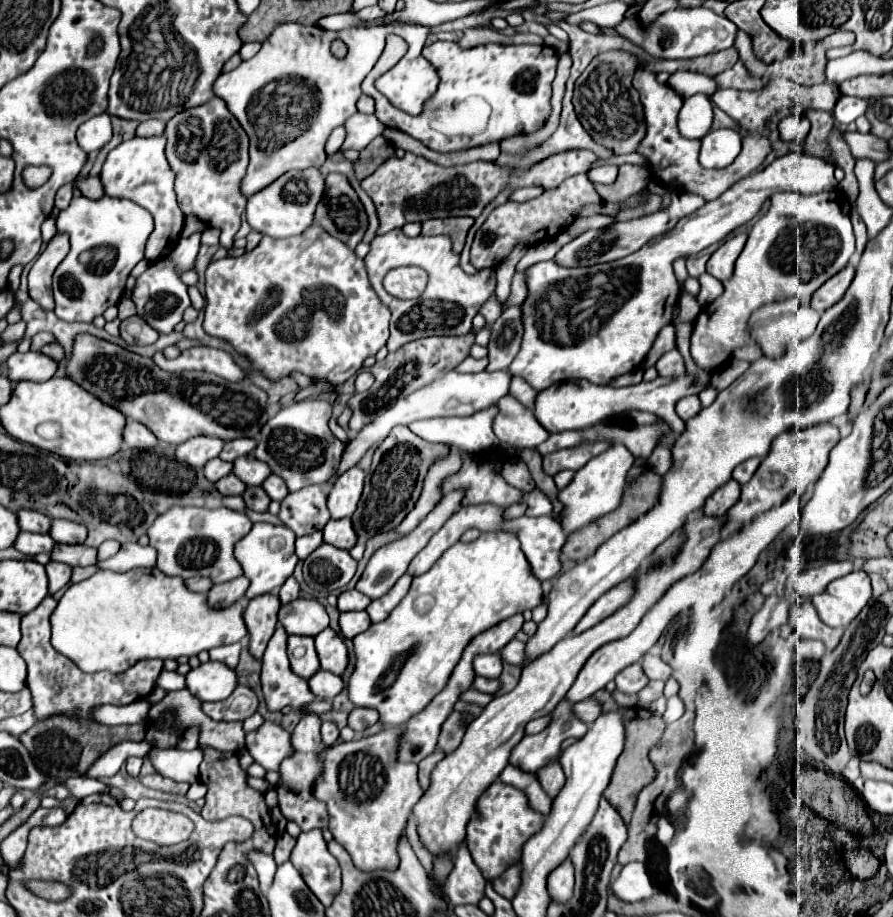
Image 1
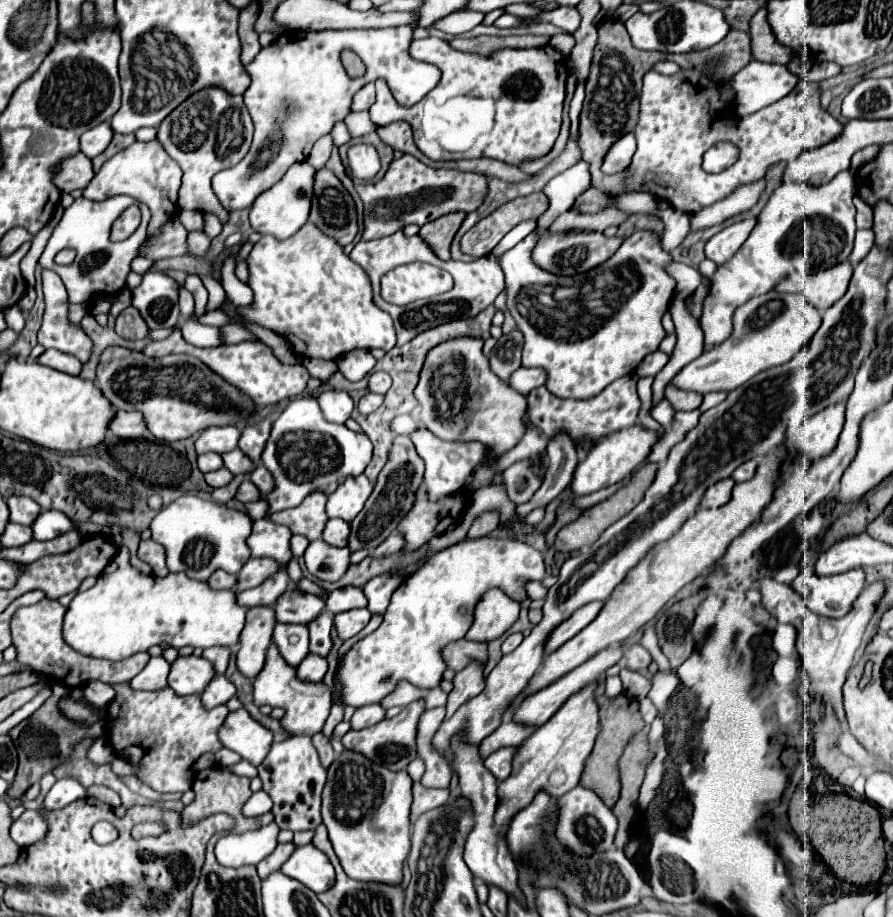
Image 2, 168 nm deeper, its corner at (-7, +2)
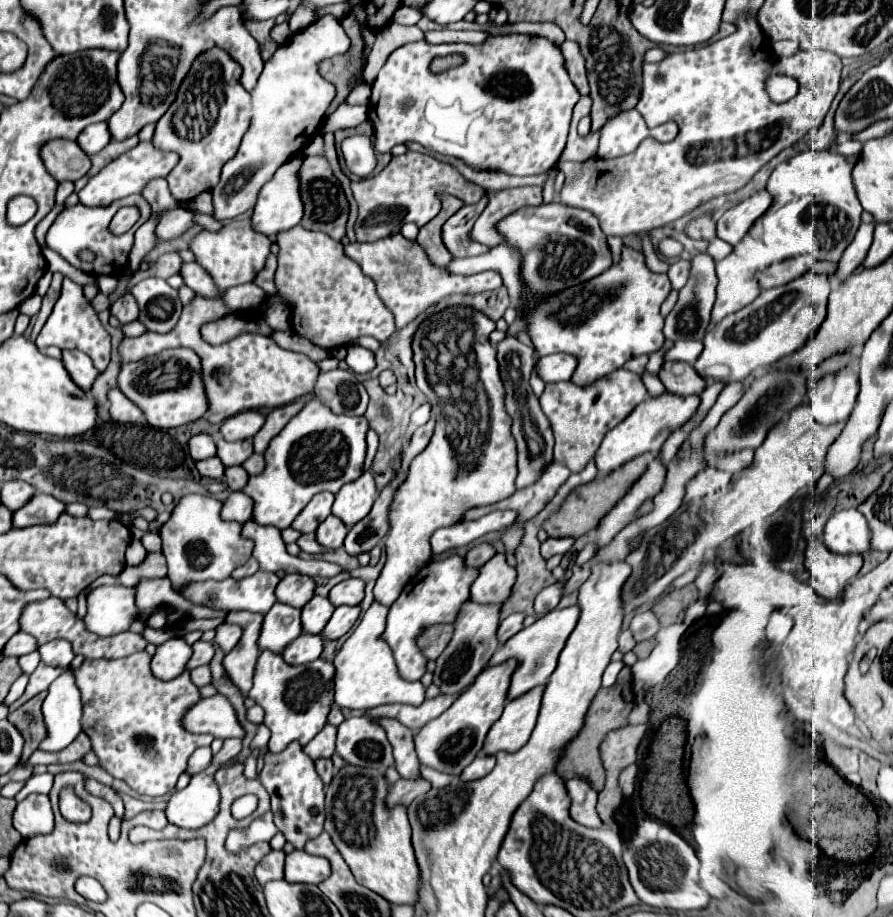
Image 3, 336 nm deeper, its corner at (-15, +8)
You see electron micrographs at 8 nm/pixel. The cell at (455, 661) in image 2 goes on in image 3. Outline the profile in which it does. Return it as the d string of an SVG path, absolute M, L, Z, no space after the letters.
M434 625L432 629L428 629L428 633L420 637L420 647L424 649L424 655L430 661L438 659L444 653L448 641L452 641L452 633L454 633L452 625Z

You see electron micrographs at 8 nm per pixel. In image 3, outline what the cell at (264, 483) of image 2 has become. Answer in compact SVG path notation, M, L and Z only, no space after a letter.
M254 453L246 463L244 463L244 469L250 473L250 475L260 475L266 467L266 461L264 461L264 455L258 455Z

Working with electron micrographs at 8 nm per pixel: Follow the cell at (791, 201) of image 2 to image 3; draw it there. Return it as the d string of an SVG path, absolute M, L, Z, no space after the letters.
M802 151L774 169L766 187L772 195L770 209L752 225L734 251L716 263L718 297L708 329L714 329L726 315L736 313L760 295L756 275L762 269L804 253L818 261L838 261L842 257L860 227L862 215L862 205L852 181L852 169L852 161L828 151Z

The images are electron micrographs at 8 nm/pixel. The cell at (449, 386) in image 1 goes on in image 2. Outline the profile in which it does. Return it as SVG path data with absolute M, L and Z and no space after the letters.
M520 367L512 379L508 381L510 387L514 387L516 391L520 391L522 395L528 395L528 391L544 385L548 379L546 371L544 369L526 369L526 367Z

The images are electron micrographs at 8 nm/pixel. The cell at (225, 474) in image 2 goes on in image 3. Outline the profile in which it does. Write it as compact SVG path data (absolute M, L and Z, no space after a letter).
M210 457L210 459L204 459L204 461L198 461L196 463L198 471L206 477L212 477L212 479L224 479L224 463L218 459L218 457Z

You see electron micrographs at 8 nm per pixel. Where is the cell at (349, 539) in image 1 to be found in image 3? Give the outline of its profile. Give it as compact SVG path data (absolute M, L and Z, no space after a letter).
M330 515L326 521L322 521L316 531L316 539L320 541L320 545L324 545L330 551L342 547L346 535L348 535L348 527L336 515Z

